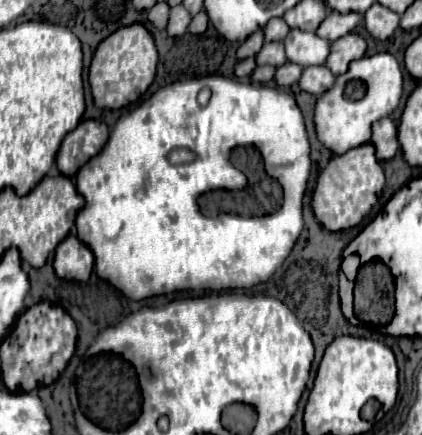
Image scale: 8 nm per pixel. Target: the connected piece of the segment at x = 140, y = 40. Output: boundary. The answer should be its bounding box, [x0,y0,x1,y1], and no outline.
[90,23,158,109]

